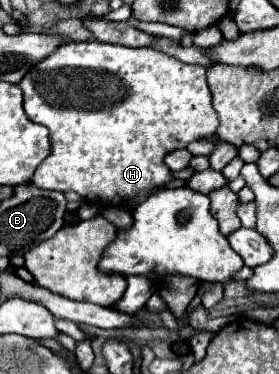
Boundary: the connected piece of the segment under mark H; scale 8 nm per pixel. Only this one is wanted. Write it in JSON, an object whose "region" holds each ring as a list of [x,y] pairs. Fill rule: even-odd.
{"region":[[[94,40],[94,42],[70,42],[70,44],[64,44],[60,50],[56,50],[52,56],[48,56],[46,60],[42,60],[40,64],[36,64],[22,78],[20,88],[24,92],[26,116],[32,122],[38,122],[38,124],[42,124],[50,130],[50,156],[34,172],[32,184],[36,188],[46,188],[46,190],[60,190],[60,192],[74,190],[80,196],[84,196],[86,202],[100,204],[100,206],[122,206],[122,204],[128,204],[128,202],[134,202],[136,206],[142,204],[152,192],[158,192],[164,184],[168,184],[174,178],[172,170],[164,164],[164,156],[174,152],[174,150],[186,148],[194,140],[216,134],[216,128],[220,124],[220,120],[216,116],[216,110],[212,108],[212,96],[210,96],[210,88],[206,84],[206,68],[196,66],[196,64],[184,64],[184,62],[180,62],[176,58],[170,58],[168,54],[164,54],[160,50],[154,50],[154,48],[112,46],[112,44],[104,44],[104,42],[98,42],[98,40]]]}

